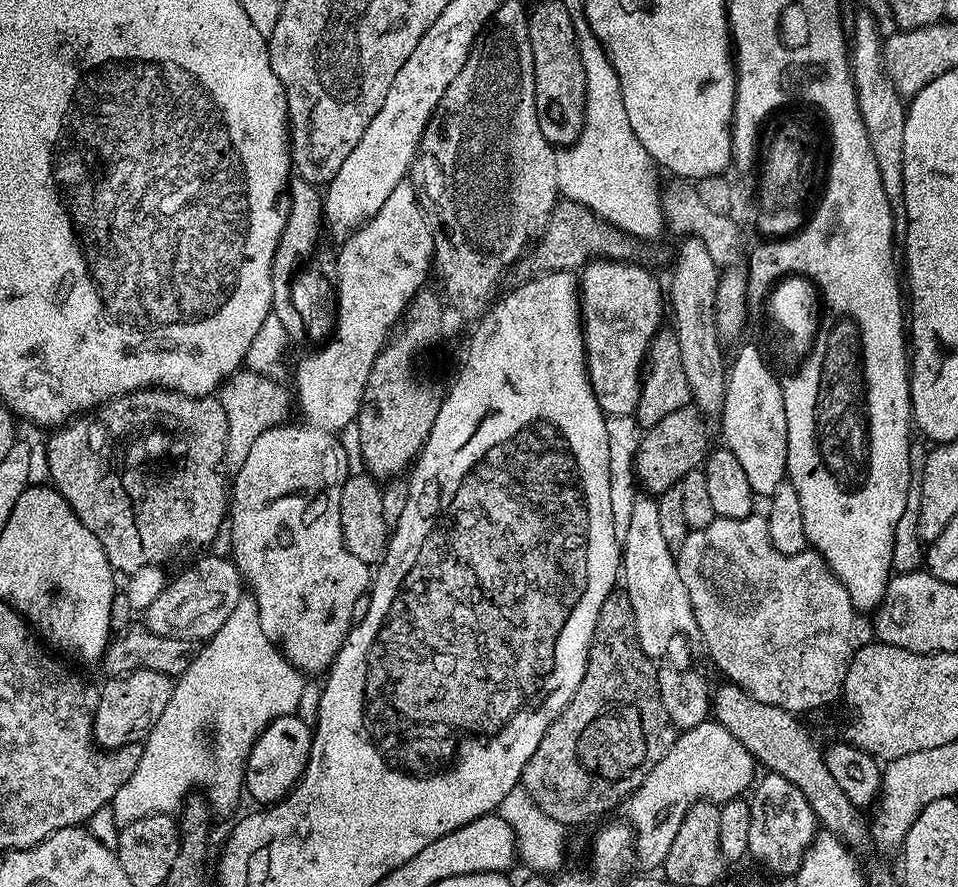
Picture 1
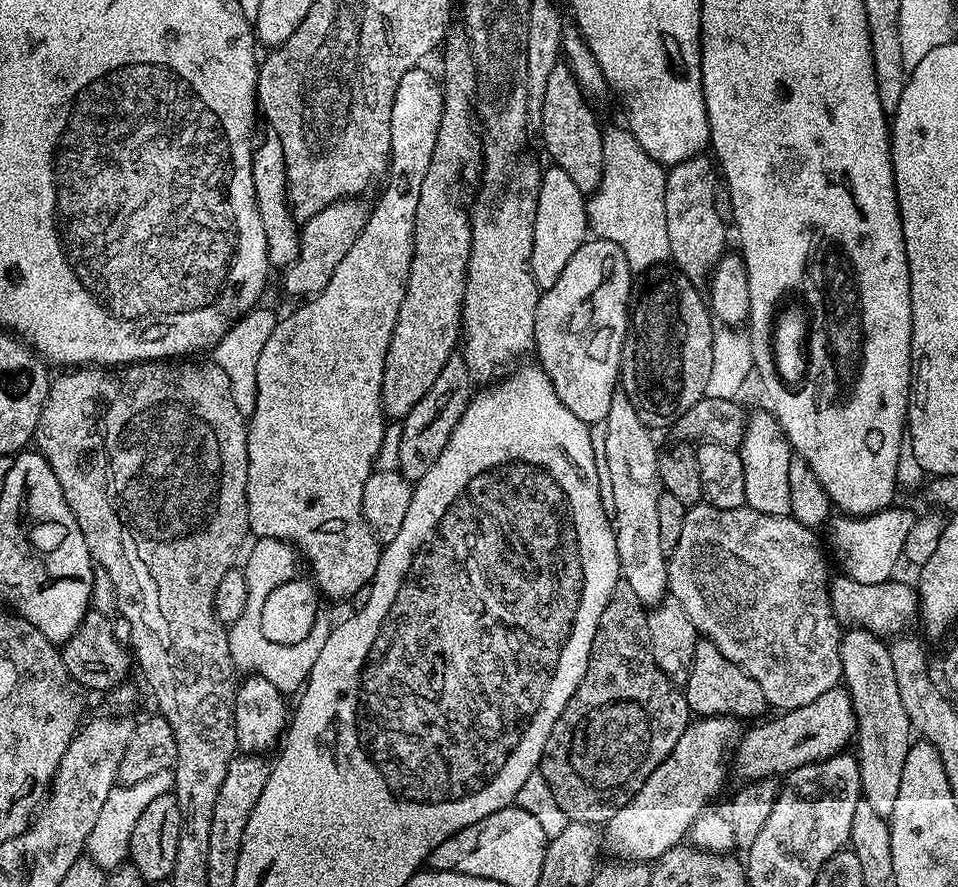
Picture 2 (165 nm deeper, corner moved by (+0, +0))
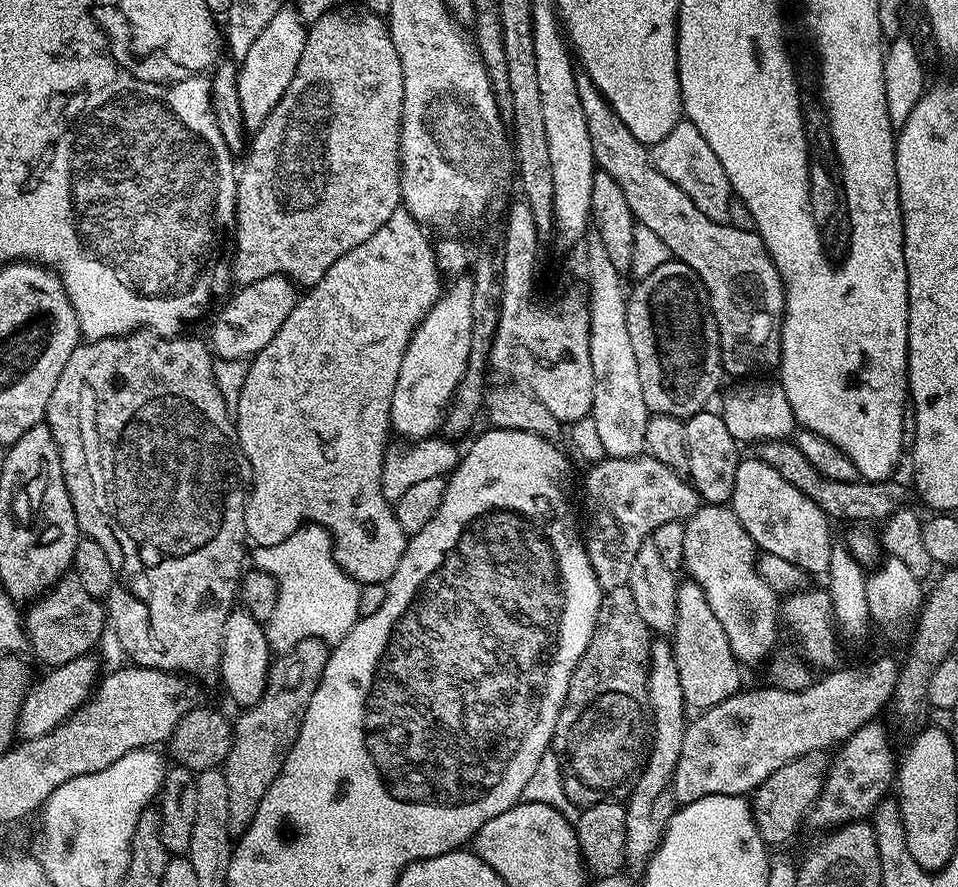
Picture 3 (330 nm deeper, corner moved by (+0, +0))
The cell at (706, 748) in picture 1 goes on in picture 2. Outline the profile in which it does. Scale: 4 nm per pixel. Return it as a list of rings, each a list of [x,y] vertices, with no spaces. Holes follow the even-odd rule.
[[[837,686],[826,690],[826,694],[820,695],[819,698],[814,698],[814,702],[806,702],[806,706],[798,706],[797,708],[789,708],[783,714],[777,715],[780,716],[777,720],[768,720],[765,724],[760,724],[757,728],[752,729],[750,732],[745,731],[741,735],[738,743],[734,748],[734,760],[736,756],[736,768],[734,764],[734,772],[737,772],[741,776],[741,781],[751,782],[754,780],[766,780],[769,778],[784,778],[787,777],[789,772],[798,770],[798,766],[806,766],[807,764],[813,764],[819,760],[825,760],[831,756],[837,756],[839,752],[845,751],[849,747],[848,743],[853,743],[854,737],[856,736],[856,714],[852,711],[852,698],[848,694],[847,688],[843,686]]]

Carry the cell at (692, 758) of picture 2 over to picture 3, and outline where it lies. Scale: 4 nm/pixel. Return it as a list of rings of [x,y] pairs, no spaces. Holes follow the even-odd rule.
[[[880,656],[873,664],[858,672],[854,668],[828,670],[821,678],[813,679],[807,688],[791,692],[788,688],[770,686],[757,692],[741,690],[713,708],[705,708],[696,721],[689,723],[682,738],[682,754],[678,754],[678,766],[672,779],[672,794],[677,805],[683,806],[698,798],[707,796],[747,797],[774,770],[778,770],[795,756],[805,756],[811,752],[832,750],[848,740],[862,726],[873,723],[880,711],[889,707],[894,693],[901,665],[888,656]]]

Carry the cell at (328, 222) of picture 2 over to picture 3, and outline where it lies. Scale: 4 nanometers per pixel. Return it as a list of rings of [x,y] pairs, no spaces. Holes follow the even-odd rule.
[[[267,276],[236,291],[227,297],[228,305],[217,314],[212,324],[210,348],[219,359],[247,361],[261,352],[274,334],[278,334],[282,322],[286,322],[290,310],[294,310],[298,288],[287,276]]]

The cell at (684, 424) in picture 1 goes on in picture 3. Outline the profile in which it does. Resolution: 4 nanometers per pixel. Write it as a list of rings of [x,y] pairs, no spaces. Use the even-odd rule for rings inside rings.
[[[791,439],[762,440],[755,445],[755,455],[762,462],[766,462],[790,486],[802,490],[806,498],[810,498],[818,507],[823,510],[829,521],[836,520],[884,520],[887,516],[892,516],[908,500],[910,488],[907,483],[899,484],[896,478],[886,480],[871,481],[863,478],[857,478],[850,482],[834,482],[832,478],[826,478],[820,472],[814,470],[812,463],[798,450],[798,446]]]

